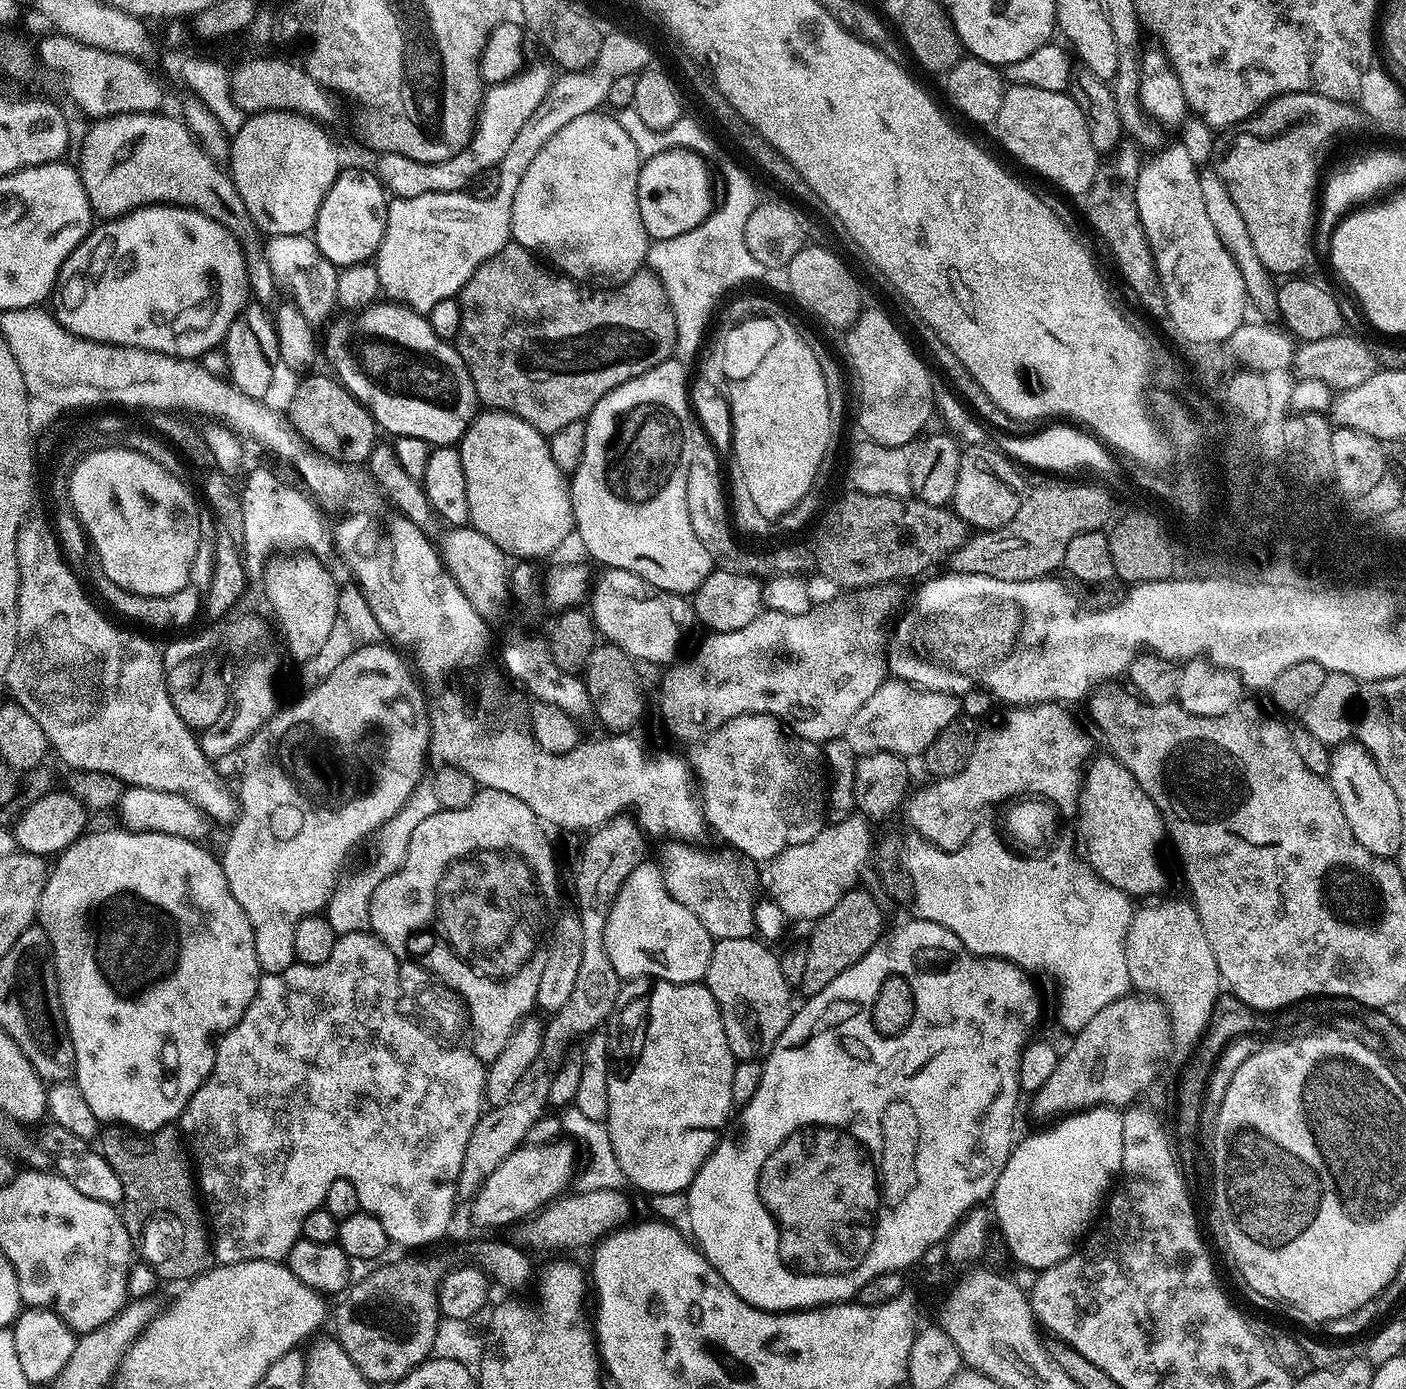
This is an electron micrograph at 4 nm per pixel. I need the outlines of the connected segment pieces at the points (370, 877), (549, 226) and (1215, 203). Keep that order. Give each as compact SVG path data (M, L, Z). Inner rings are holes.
M420 779L410 796L406 798L402 810L398 810L398 814L394 814L394 818L387 820L384 827L379 829L380 849L377 850L372 864L358 873L346 888L337 887L336 891L332 893L326 905L326 915L330 926L334 926L334 930L340 936L367 932L371 929L370 898L374 894L374 890L378 890L378 886L382 886L382 882L386 882L386 878L390 878L390 874L394 874L400 869L402 862L406 862L406 850L410 842L410 834L414 834L414 826L418 826L418 822L430 818L430 814L441 811L432 783L431 779Z
M597 110L582 114L582 118L574 118L574 122L566 122L566 126L562 126L562 130L558 130L558 134L554 134L554 138L550 138L544 143L542 150L538 150L538 154L534 154L534 162L530 162L530 166L526 166L526 174L522 174L522 182L518 182L518 194L514 194L514 206L512 207L512 240L533 254L539 254L541 257L549 256L553 260L551 263L563 275L581 282L593 282L592 280L602 278L610 279L610 282L628 280L633 273L645 267L650 247L650 237L642 222L642 214L638 210L638 178L640 177L642 153L630 138L630 134L626 134L626 130L622 130L615 115L603 116L602 113L603 111Z
M1210 168L1203 169L1200 172L1199 186L1202 189L1202 200L1205 203L1205 211L1209 216L1209 221L1213 224L1215 234L1222 246L1226 248L1227 253L1234 258L1235 265L1238 266L1242 280L1246 285L1249 299L1253 305L1257 306L1259 312L1270 318L1278 314L1276 289L1273 273L1270 273L1262 264L1262 258L1255 253L1254 244L1250 239L1249 231L1246 230L1246 222L1242 219L1242 214L1238 213L1238 206L1230 198L1229 191L1221 182L1220 175L1217 171L1210 171Z

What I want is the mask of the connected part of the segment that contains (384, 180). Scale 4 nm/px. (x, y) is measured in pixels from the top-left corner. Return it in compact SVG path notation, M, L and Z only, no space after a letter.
M530 66L518 72L511 80L491 85L485 91L472 141L454 158L446 162L423 164L414 162L414 158L402 158L402 154L386 152L374 165L376 177L396 198L418 198L422 194L431 192L458 192L467 189L479 172L487 168L496 168L500 160L506 158L506 150L510 150L510 142L513 141L514 134L518 134L518 130L525 125L526 118L530 118L530 114L538 110L542 98L551 88L554 72L551 72L553 71L551 67L548 68Z

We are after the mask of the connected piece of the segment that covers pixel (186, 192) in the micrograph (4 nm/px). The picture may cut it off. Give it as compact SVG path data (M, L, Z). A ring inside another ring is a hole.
M159 111L131 112L117 116L102 116L95 122L89 123L92 125L89 126L88 133L80 144L78 171L93 213L100 218L115 218L139 208L148 208L151 204L193 208L206 218L218 222L226 230L230 230L230 234L240 241L251 295L257 301L268 302L268 299L278 292L278 285L264 253L265 241L262 239L262 233L254 218L250 218L250 210L246 210L246 202L242 202L242 194L234 186L231 175L225 169L223 172L220 169L223 167L200 147L199 140L193 136L183 119L176 117L175 120L172 116L160 115Z

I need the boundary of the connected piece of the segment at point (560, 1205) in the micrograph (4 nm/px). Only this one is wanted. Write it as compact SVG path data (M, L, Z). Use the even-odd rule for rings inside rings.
M621 1189L570 1192L545 1205L536 1215L519 1223L519 1245L529 1251L564 1250L593 1245L612 1232L625 1227L631 1220L632 1206Z

